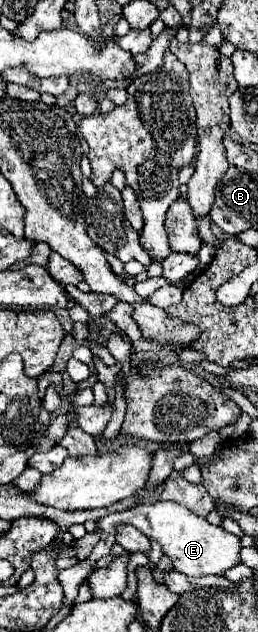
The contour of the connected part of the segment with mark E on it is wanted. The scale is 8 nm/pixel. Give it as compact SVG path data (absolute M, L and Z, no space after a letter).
M157 501L149 507L135 507L135 509L127 509L127 511L121 511L121 513L111 513L111 515L107 515L99 521L101 539L95 545L95 549L91 551L91 555L87 557L87 561L83 561L79 565L73 565L73 567L69 567L69 569L65 569L57 575L59 581L67 581L67 587L63 587L63 591L65 591L65 597L67 597L69 603L73 603L73 599L77 597L77 589L79 589L81 581L93 571L93 563L111 553L111 545L115 543L115 527L119 523L129 523L129 525L137 527L141 533L145 533L149 539L157 539L163 547L163 553L171 557L175 571L185 573L189 577L225 575L227 569L241 563L241 559L239 559L241 543L235 535L227 533L221 527L215 527L215 525L207 523L207 519L201 519L201 517L193 515L187 507L181 507L173 501Z

